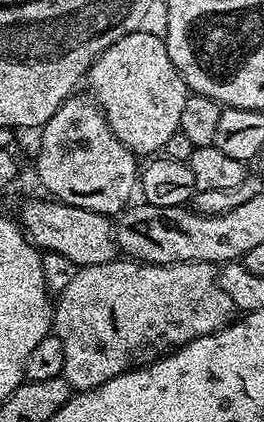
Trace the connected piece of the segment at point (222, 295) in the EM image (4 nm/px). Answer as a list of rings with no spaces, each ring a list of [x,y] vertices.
[[[114,259],[78,268],[67,291],[56,294],[53,311],[52,332],[63,343],[63,376],[69,386],[75,391],[94,389],[107,379],[142,369],[174,349],[224,329],[234,320],[235,310],[227,291],[219,287],[217,274],[218,270],[207,261],[147,265],[132,259]]]

